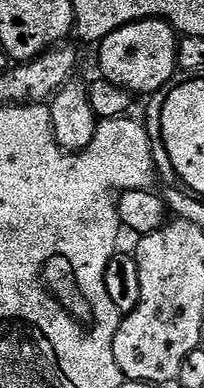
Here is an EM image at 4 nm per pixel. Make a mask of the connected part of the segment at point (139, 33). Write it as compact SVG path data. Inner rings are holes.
M143 18L120 26L99 44L98 50L101 51L97 54L97 62L101 65L100 77L129 91L133 96L153 94L161 89L164 91L174 81L173 74L178 73L178 41L177 31L164 18Z

